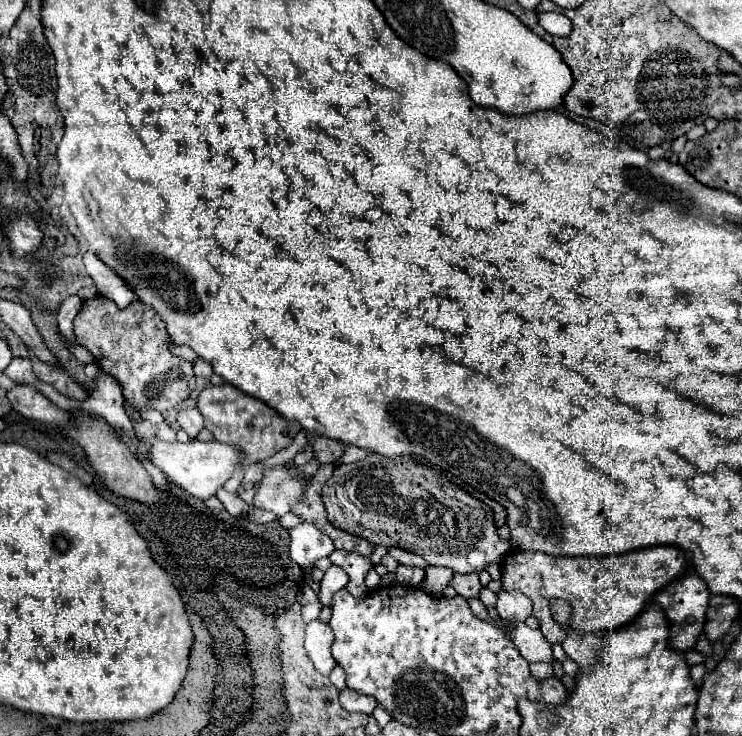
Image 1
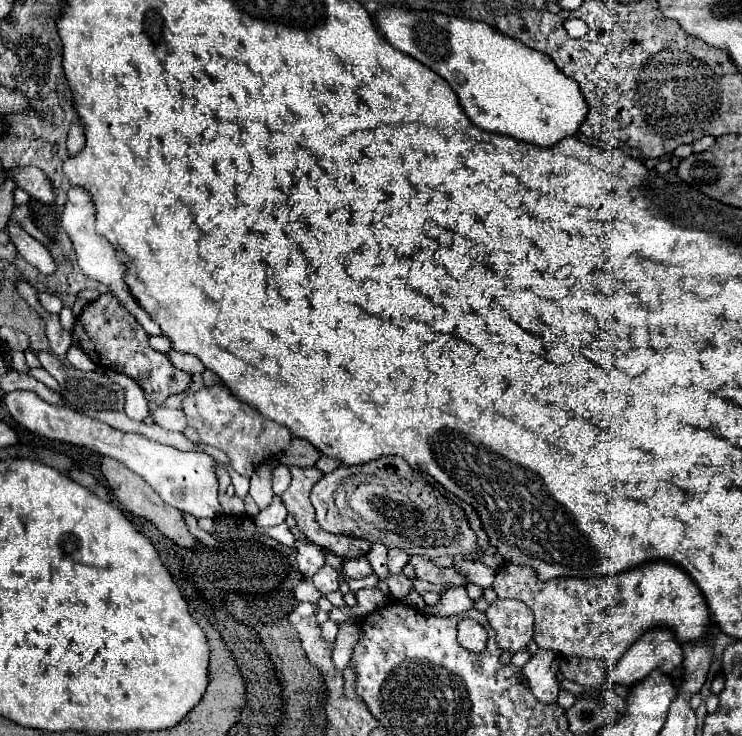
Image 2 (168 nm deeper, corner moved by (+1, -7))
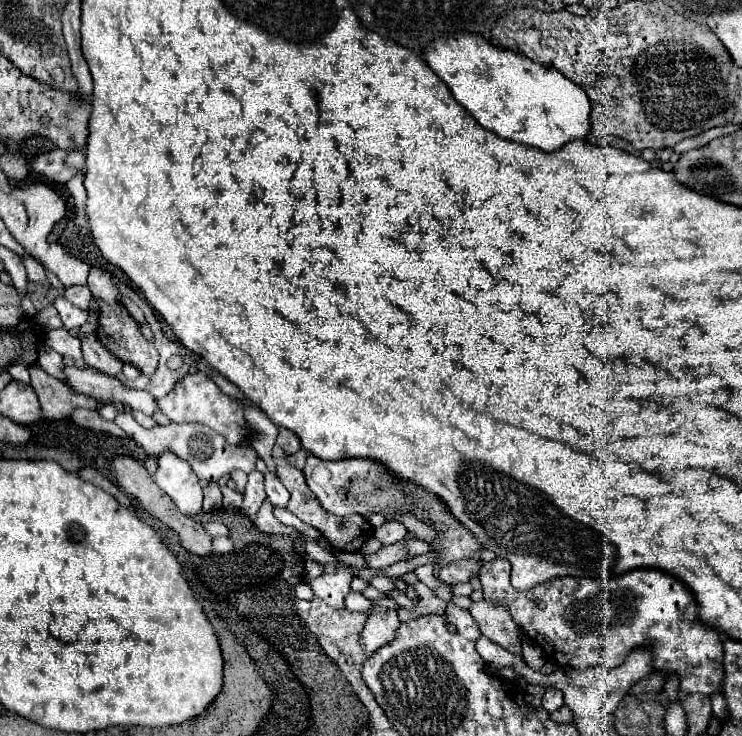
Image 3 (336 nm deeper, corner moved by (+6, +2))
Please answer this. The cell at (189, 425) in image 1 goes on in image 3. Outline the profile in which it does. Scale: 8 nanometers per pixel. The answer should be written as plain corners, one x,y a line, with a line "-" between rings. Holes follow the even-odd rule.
63,367
63,373
65,385
75,393
83,393
103,403
117,403
129,409
139,409
147,415
159,411
157,399
149,391
125,385
111,375
105,375
101,371
97,373
97,369
93,367

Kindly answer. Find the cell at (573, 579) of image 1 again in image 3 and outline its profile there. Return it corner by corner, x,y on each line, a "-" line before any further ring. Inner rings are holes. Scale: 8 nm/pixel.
497,557
491,563
483,563
479,571
483,597
487,601
507,603
517,625
557,665
577,669
601,665
615,669
631,649
651,645
655,653
655,669
661,669
663,673
679,673
681,691
705,695
721,691
721,639
715,629
701,623
693,593
689,593
685,583
677,577
669,577
657,569
633,569
607,581
589,577
557,577
535,585
529,591
517,591
513,589
509,575
511,563
507,559

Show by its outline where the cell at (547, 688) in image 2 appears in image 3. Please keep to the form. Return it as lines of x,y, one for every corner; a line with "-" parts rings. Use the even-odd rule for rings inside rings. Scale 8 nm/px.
547,689
543,695
543,707
547,711
557,711
563,705
563,695
559,689

